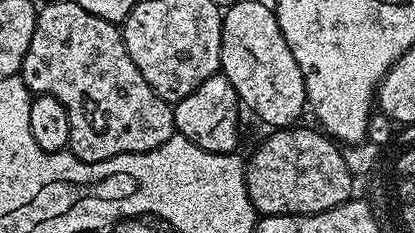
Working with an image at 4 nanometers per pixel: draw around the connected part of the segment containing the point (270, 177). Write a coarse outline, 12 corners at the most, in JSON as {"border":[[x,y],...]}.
{"border":[[276,128],[244,179],[257,215],[321,214],[353,197],[341,147]]}

